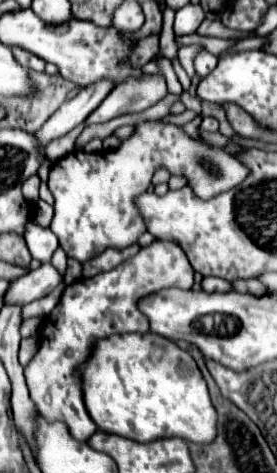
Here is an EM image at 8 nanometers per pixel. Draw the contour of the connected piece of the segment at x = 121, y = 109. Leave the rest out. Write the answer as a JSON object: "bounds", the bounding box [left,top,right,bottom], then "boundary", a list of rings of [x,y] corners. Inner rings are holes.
{"bounds":[85,74,167,124],"boundary":[[[143,74],[143,80],[127,80],[127,84],[115,86],[111,94],[99,104],[95,112],[85,120],[89,124],[101,124],[123,114],[135,114],[151,108],[167,96],[167,84],[163,74]]]}

